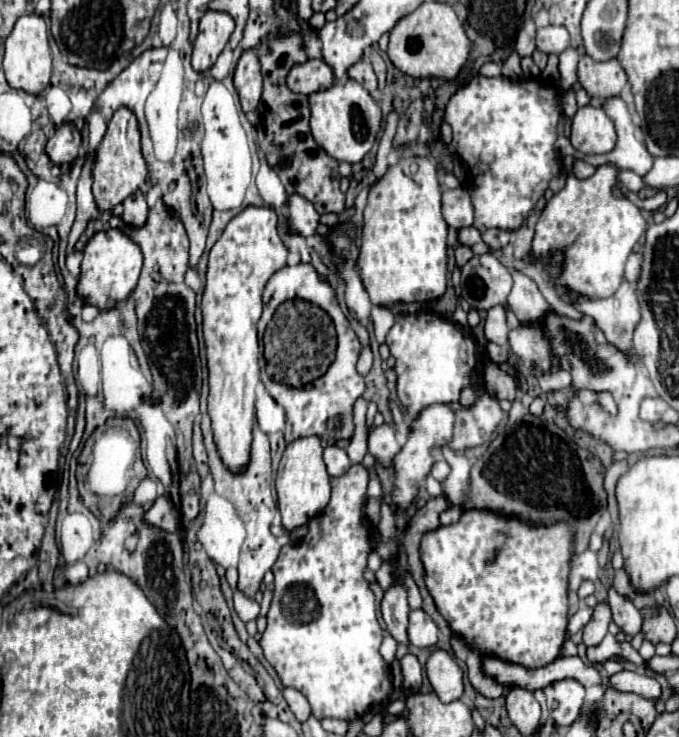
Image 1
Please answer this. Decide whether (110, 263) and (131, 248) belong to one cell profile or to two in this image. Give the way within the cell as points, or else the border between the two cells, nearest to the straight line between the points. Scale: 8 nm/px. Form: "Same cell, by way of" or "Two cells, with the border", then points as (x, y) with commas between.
Same cell, by way of (120, 254)

